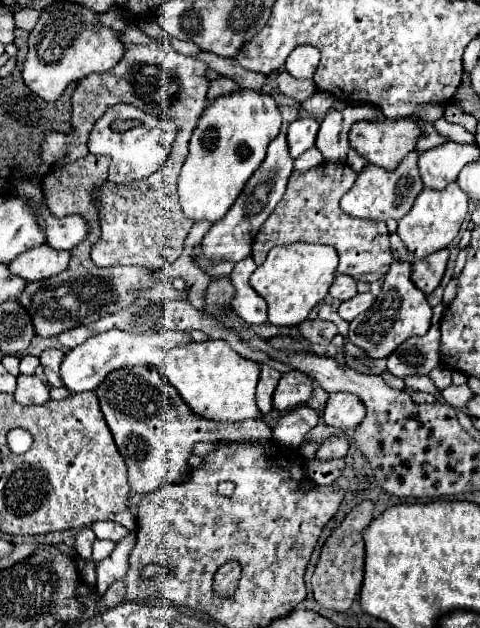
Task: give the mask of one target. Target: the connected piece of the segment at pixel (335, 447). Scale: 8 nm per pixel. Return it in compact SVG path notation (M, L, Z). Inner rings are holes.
M336 434L336 436L330 436L328 440L322 442L316 458L318 460L332 460L332 458L344 458L346 452L350 448L350 440L346 434Z

